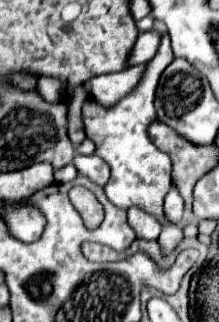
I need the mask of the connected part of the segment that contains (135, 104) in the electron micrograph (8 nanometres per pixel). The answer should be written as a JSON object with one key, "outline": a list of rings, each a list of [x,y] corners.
{"outline":[[[163,34],[159,52],[149,62],[147,72],[143,74],[141,82],[115,108],[105,110],[95,100],[85,102],[85,106],[83,106],[87,138],[91,138],[97,144],[95,154],[101,156],[111,166],[111,178],[105,186],[105,194],[107,194],[109,202],[123,210],[127,210],[131,206],[139,206],[139,208],[147,210],[149,214],[153,214],[163,226],[163,232],[159,236],[163,256],[171,254],[181,244],[183,232],[181,232],[181,228],[167,224],[167,220],[163,216],[163,198],[171,188],[171,158],[169,158],[169,154],[165,154],[157,146],[153,146],[153,142],[147,136],[147,128],[157,118],[155,108],[153,108],[155,88],[157,88],[159,76],[171,64],[171,60],[173,60],[173,54],[169,48],[169,36]]]}

